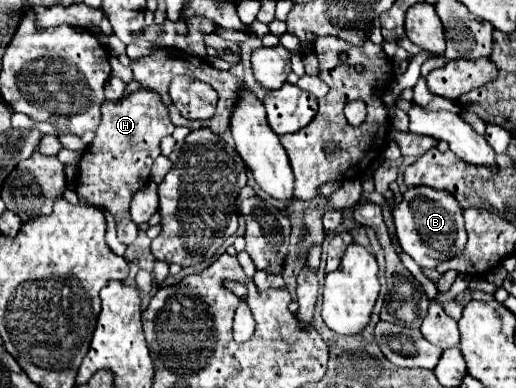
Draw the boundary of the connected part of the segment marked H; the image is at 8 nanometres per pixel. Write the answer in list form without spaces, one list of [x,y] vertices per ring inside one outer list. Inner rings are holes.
[[[139,89],[127,99],[105,101],[101,105],[101,125],[79,163],[75,191],[79,199],[111,211],[117,223],[117,237],[123,245],[131,245],[139,231],[129,217],[129,203],[135,191],[147,181],[153,161],[161,155],[159,141],[165,135],[171,135],[173,129],[175,125],[169,119],[169,109],[161,103],[161,99],[157,99],[157,95],[153,95],[153,91]]]

